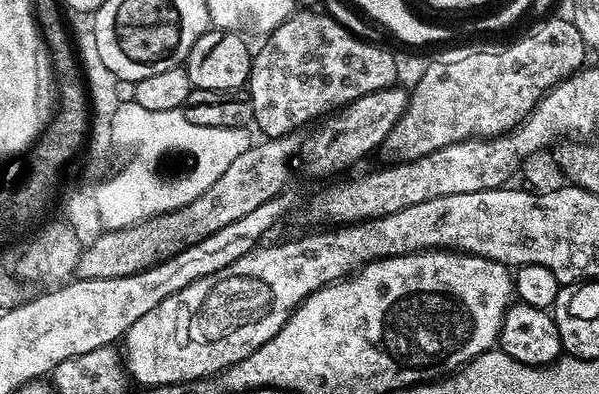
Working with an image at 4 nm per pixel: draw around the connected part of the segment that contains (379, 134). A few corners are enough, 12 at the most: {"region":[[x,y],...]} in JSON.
{"region":[[396,84],[324,117],[297,155],[319,178],[378,151],[407,107]]}

